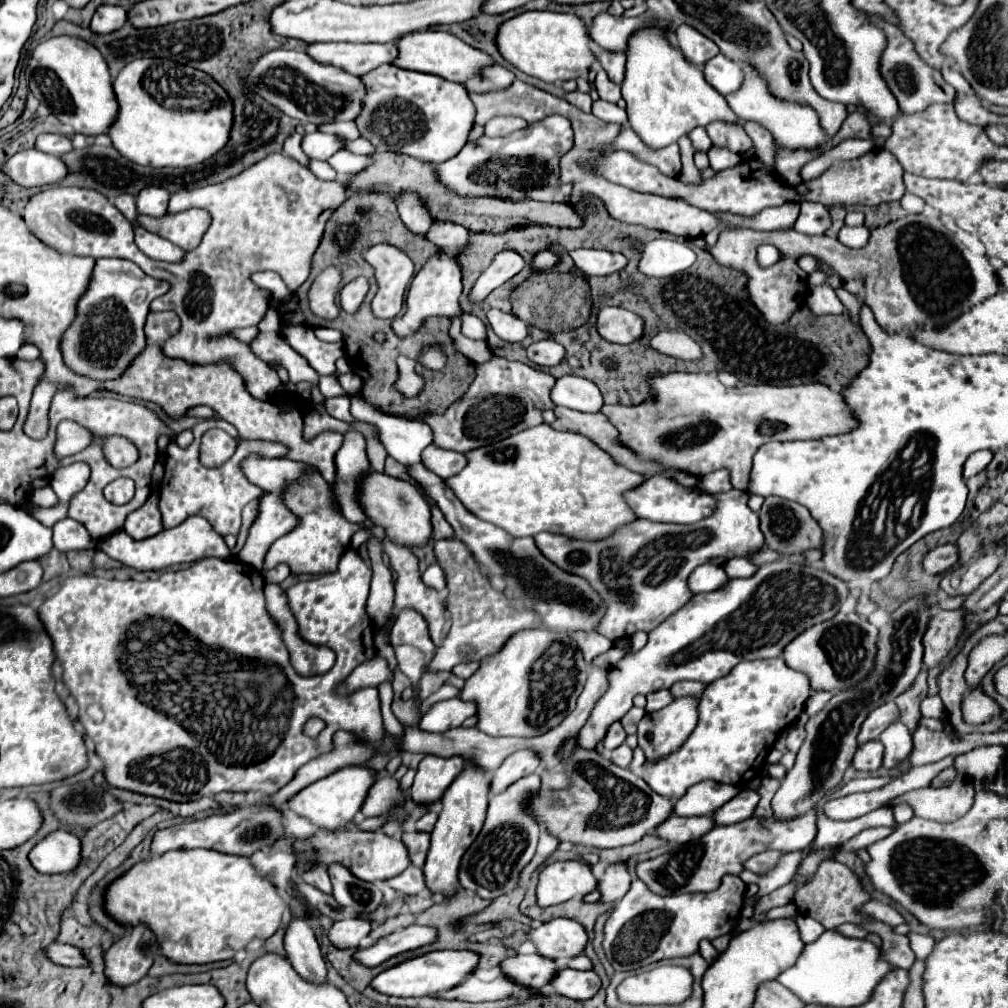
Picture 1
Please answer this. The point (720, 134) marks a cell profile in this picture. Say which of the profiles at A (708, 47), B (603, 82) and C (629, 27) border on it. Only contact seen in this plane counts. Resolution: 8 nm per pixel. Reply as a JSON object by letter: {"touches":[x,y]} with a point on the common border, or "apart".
{"A":"apart","B":"apart","C":"apart"}

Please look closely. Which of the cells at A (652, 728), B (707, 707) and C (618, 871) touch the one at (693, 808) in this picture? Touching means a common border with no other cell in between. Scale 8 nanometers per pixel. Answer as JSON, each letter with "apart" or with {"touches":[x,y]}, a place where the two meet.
{"A":"apart","B":{"touches":[706,780]},"C":"apart"}

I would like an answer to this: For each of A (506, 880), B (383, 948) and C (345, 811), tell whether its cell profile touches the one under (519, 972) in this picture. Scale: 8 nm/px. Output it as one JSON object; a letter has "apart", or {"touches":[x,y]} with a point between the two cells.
{"A":"apart","B":"apart","C":"apart"}

